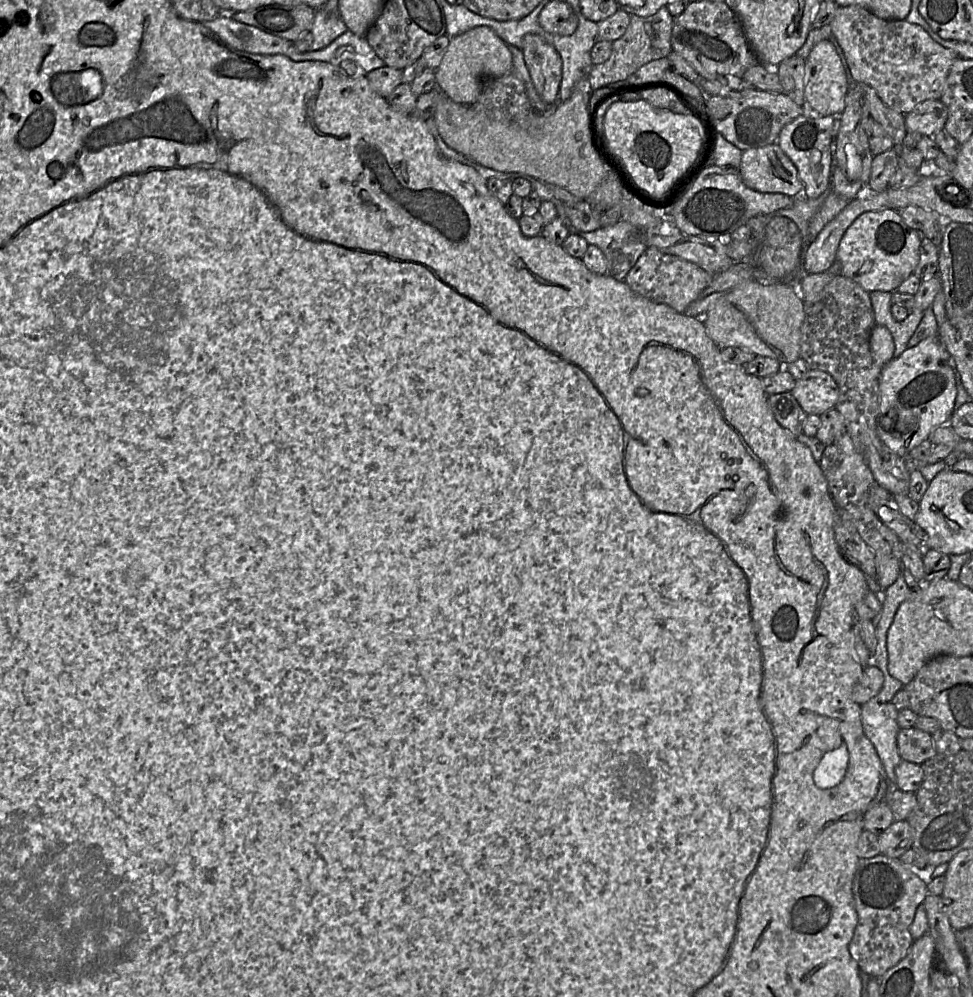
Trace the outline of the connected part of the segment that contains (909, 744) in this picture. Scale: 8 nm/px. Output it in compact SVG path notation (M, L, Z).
M914 726L899 730L897 746L902 760L916 764L922 764L937 754L932 735Z

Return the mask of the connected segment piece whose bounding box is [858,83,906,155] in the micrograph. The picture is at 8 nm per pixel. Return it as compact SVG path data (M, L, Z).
M862 83L858 84L861 85L861 89L867 101L870 117L878 122L891 136L894 144L893 149L895 149L899 155L899 149L906 135L904 125L905 115L884 104L876 90L871 86Z

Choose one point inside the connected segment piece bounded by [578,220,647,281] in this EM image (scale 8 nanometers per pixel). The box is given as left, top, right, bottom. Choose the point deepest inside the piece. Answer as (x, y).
(623, 243)

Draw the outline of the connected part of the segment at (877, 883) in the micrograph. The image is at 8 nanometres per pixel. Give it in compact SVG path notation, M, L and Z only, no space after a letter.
M878 854L870 858L860 858L853 880L853 898L858 914L858 922L849 943L849 951L859 968L872 978L878 978L906 957L913 943L910 925L917 907L928 894L927 883L931 880L923 872L915 872L898 858Z

